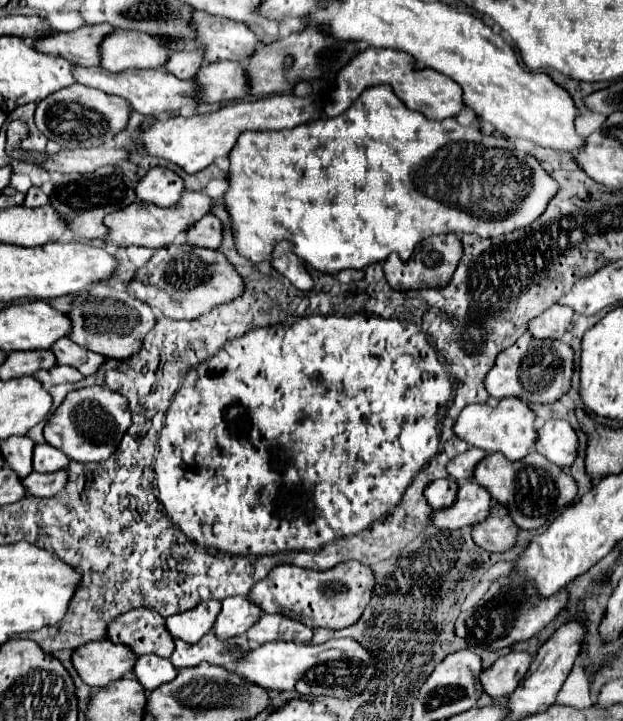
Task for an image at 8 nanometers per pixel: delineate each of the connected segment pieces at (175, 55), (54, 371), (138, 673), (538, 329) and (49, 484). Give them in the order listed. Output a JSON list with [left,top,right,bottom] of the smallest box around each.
[[163,49,203,79],[33,365,83,387],[133,655,177,693],[527,305,573,339],[21,471,67,497]]

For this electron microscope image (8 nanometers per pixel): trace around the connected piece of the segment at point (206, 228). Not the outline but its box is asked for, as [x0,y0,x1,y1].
[187,215,221,249]

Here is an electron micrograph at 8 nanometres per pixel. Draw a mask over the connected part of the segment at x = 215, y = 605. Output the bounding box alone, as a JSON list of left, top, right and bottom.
[165,601,221,643]

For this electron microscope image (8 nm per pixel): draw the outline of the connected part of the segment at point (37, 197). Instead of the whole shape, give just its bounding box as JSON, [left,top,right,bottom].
[25,187,49,207]

